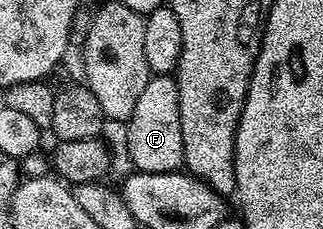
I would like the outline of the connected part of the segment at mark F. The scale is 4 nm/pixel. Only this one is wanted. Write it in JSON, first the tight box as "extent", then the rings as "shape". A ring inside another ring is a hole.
{"extent":[125,74,185,174],"shape":[[[157,74],[145,84],[141,97],[125,123],[127,154],[141,174],[174,174],[183,166],[185,140],[181,136],[179,84],[172,75]]]}

